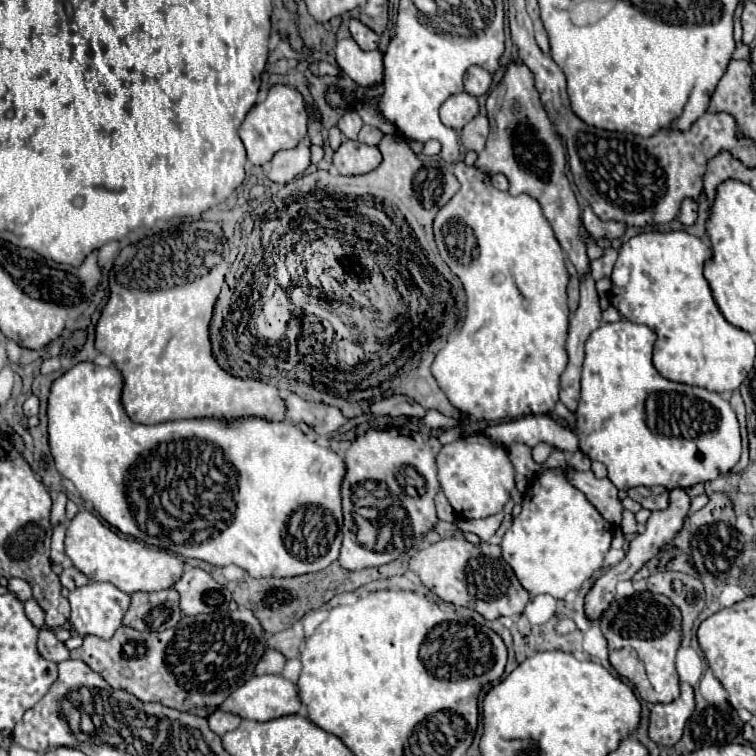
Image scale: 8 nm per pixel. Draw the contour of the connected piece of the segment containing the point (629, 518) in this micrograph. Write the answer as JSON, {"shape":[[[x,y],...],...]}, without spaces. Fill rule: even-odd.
{"shape":[[[623,509],[623,519],[621,519],[621,529],[623,533],[637,533],[639,531],[639,525],[635,521],[635,515],[627,509]]]}

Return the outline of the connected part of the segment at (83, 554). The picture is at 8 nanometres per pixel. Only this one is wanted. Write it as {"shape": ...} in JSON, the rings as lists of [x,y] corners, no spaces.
{"shape":[[[79,511],[67,525],[65,553],[73,561],[73,567],[81,571],[89,581],[109,581],[129,595],[135,591],[169,589],[183,575],[183,561],[179,557],[171,555],[165,549],[147,547],[139,541],[117,535],[89,511]]]}

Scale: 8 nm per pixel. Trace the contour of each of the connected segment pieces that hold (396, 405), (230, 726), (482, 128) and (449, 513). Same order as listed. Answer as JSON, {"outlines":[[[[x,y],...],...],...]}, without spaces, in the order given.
{"outlines":[[[[393,395],[389,399],[383,399],[383,401],[375,403],[375,405],[371,405],[369,411],[375,413],[375,415],[391,415],[391,417],[407,415],[407,417],[415,417],[415,419],[421,419],[425,415],[425,409],[421,405],[417,405],[417,403],[413,403],[405,395]]],[[[219,709],[213,711],[207,719],[209,719],[211,731],[217,733],[219,737],[225,735],[225,733],[229,733],[229,731],[233,731],[233,729],[237,729],[239,723],[241,723],[241,717],[231,715],[231,713],[225,713],[225,711],[219,711]]],[[[477,115],[473,117],[473,121],[469,121],[463,129],[461,129],[461,143],[465,149],[469,151],[483,151],[485,141],[489,135],[489,123],[485,115]]],[[[437,493],[435,505],[437,505],[437,517],[439,517],[441,521],[447,521],[447,523],[453,523],[453,521],[455,521],[455,511],[453,511],[453,507],[449,505],[449,501],[445,499],[443,493]]]]}

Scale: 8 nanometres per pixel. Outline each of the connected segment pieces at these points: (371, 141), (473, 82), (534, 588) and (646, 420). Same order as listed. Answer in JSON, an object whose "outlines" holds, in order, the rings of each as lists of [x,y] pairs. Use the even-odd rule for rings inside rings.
{"outlines":[[[[363,125],[361,133],[359,133],[359,141],[367,143],[367,145],[377,145],[381,141],[383,133],[379,129],[373,129],[371,125]]],[[[469,67],[463,77],[463,85],[465,85],[465,91],[473,97],[485,95],[491,85],[491,73],[481,67]]],[[[551,469],[541,473],[525,491],[523,509],[517,517],[513,517],[513,525],[507,529],[501,541],[503,559],[511,565],[519,583],[529,591],[529,595],[547,593],[555,599],[565,599],[567,593],[579,591],[583,581],[587,581],[597,569],[603,567],[605,553],[611,547],[611,529],[613,525],[601,517],[601,513],[587,501],[587,497],[575,489],[561,471]]],[[[621,319],[617,323],[601,323],[585,343],[581,399],[575,413],[579,449],[589,459],[601,461],[613,485],[625,491],[639,485],[663,485],[669,491],[675,487],[687,489],[729,473],[741,455],[739,423],[729,401],[721,399],[719,393],[663,379],[651,361],[655,339],[657,335],[647,325]]]]}

